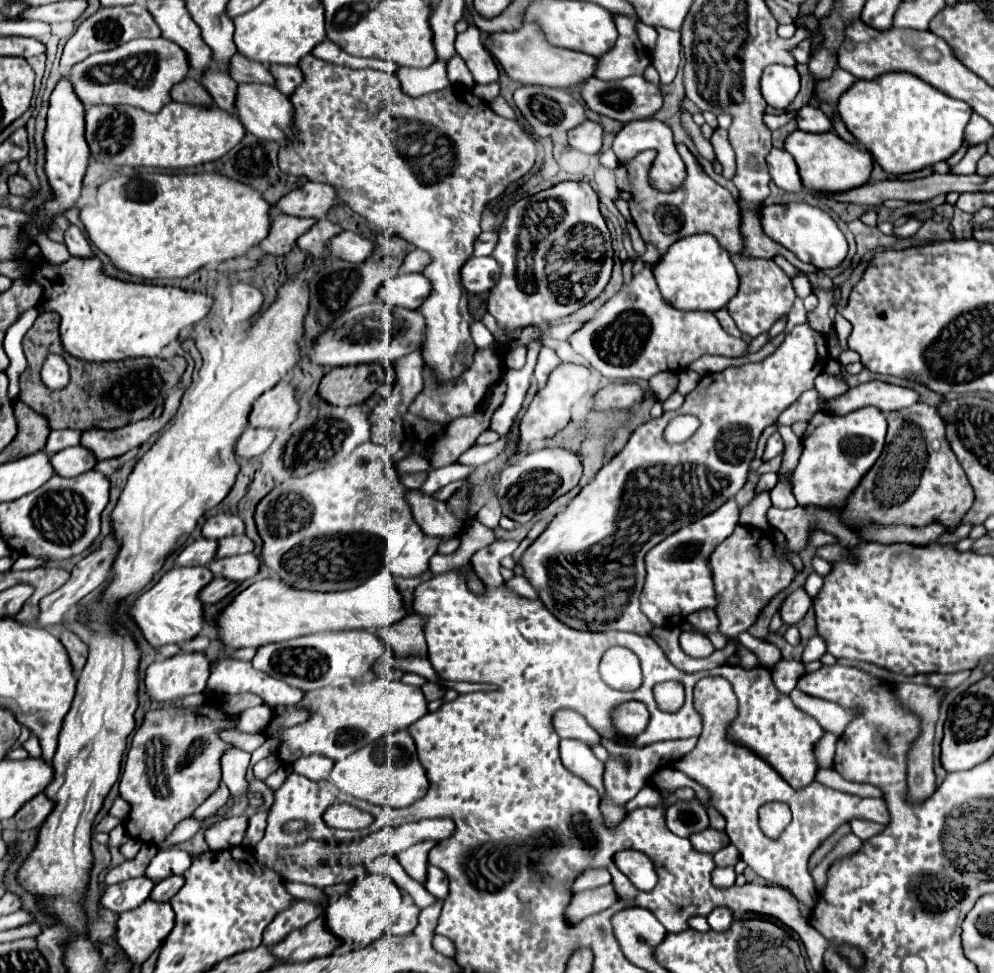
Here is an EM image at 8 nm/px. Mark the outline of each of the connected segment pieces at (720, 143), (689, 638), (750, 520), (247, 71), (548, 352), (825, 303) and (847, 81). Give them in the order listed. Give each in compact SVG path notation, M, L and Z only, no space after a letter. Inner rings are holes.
M723 128L715 129L709 141L713 144L716 159L722 166L723 178L733 180L733 176L735 176L735 156L733 156L733 148L731 148L728 139L728 131L723 130Z
M681 632L679 646L691 658L705 658L715 650L713 644L703 634L691 634L691 632Z
M763 490L755 496L755 500L751 502L749 510L747 508L741 508L741 514L739 514L739 522L741 524L747 524L747 526L755 526L759 530L769 530L771 526L767 524L767 508L771 506L771 500L769 500L769 492Z
M235 54L235 60L231 62L231 78L235 82L255 82L255 84L269 84L275 86L275 78L263 64L249 62L245 56Z
M541 348L539 360L537 360L537 366L535 366L535 372L533 372L533 376L535 376L535 380L537 380L539 386L543 386L543 384L547 382L551 370L553 370L559 362L561 362L561 360L557 358L557 354L555 354L551 348Z
M833 288L827 290L827 292L817 292L817 298L819 298L817 307L813 312L809 312L806 315L807 323L811 329L827 335L833 326L831 325L832 321L828 316L831 298L833 298Z
M839 67L835 68L829 79L818 82L815 85L810 104L819 107L821 100L827 103L829 102L832 105L836 104L841 94L855 81L856 78L850 73Z

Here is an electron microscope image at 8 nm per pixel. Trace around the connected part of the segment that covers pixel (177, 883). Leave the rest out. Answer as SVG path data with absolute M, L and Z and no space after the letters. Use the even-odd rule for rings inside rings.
M169 876L169 878L165 878L165 880L161 880L161 882L155 884L155 888L151 890L149 900L169 902L179 892L181 886L183 886L183 878L181 876Z

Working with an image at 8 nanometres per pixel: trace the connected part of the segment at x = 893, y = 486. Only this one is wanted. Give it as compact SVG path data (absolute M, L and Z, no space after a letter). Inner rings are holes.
M917 404L903 412L889 412L887 422L889 430L883 454L849 496L841 518L853 526L863 526L867 522L883 526L925 526L939 520L947 528L957 528L973 504L973 488L947 442L945 422L939 410L935 406ZM935 440L941 442L939 452L933 452L931 448L931 442Z

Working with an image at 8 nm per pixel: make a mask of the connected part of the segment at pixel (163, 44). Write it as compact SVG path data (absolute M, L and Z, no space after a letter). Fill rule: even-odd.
M135 38L117 46L113 50L97 52L75 64L65 78L73 84L73 90L85 108L95 104L119 106L129 104L145 112L159 112L167 102L171 102L171 88L183 82L189 74L189 64L185 52L167 38Z

